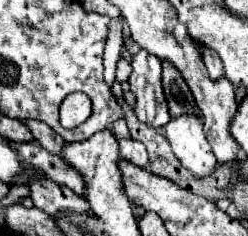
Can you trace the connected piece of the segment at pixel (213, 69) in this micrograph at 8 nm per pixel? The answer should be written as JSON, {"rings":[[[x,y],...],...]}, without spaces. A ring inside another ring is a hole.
{"rings":[[[203,47],[203,63],[205,63],[205,69],[207,69],[207,73],[209,73],[211,79],[219,79],[223,75],[221,59],[209,47]]]}

